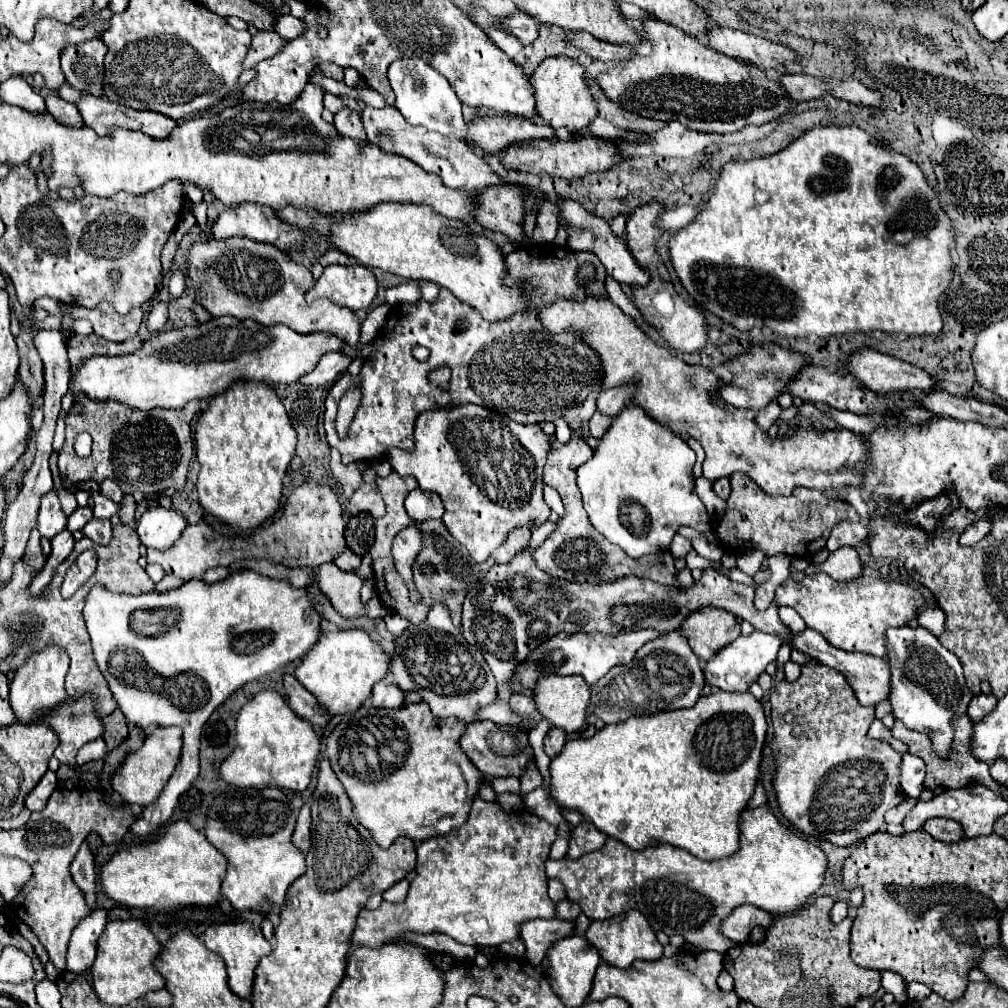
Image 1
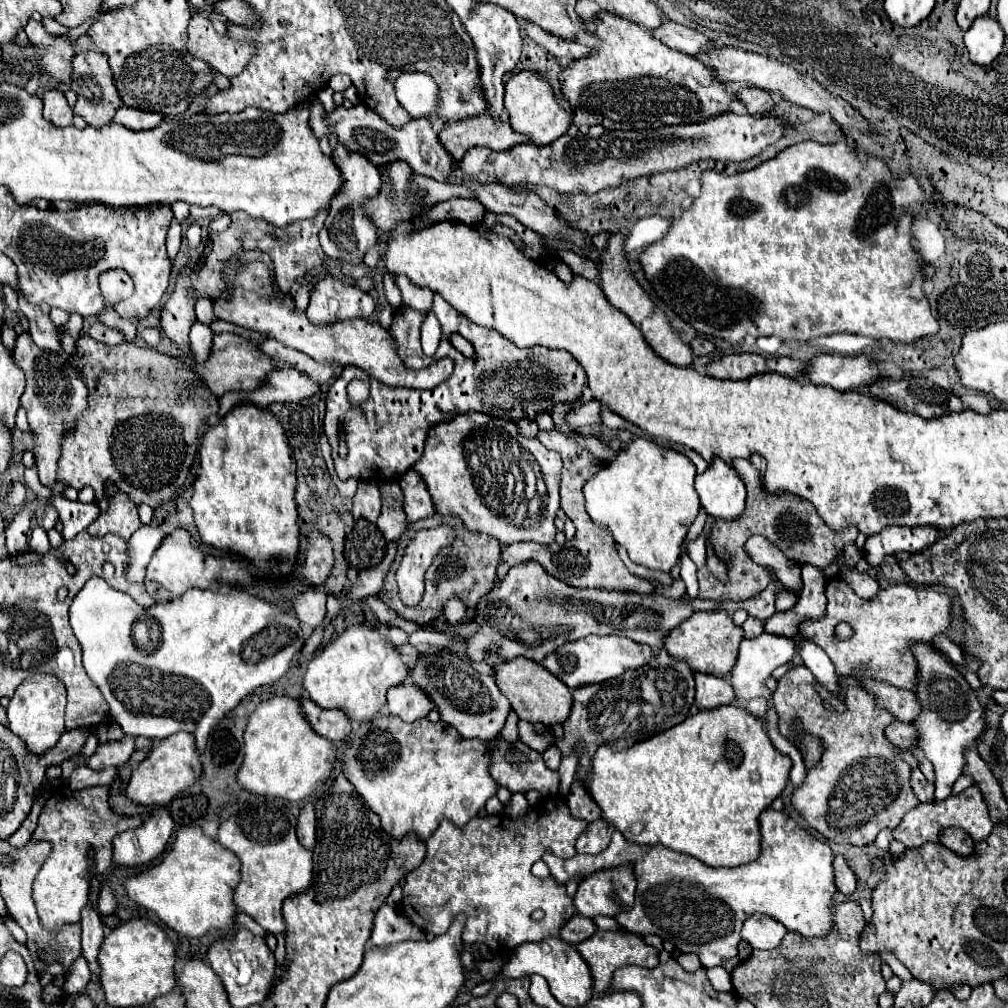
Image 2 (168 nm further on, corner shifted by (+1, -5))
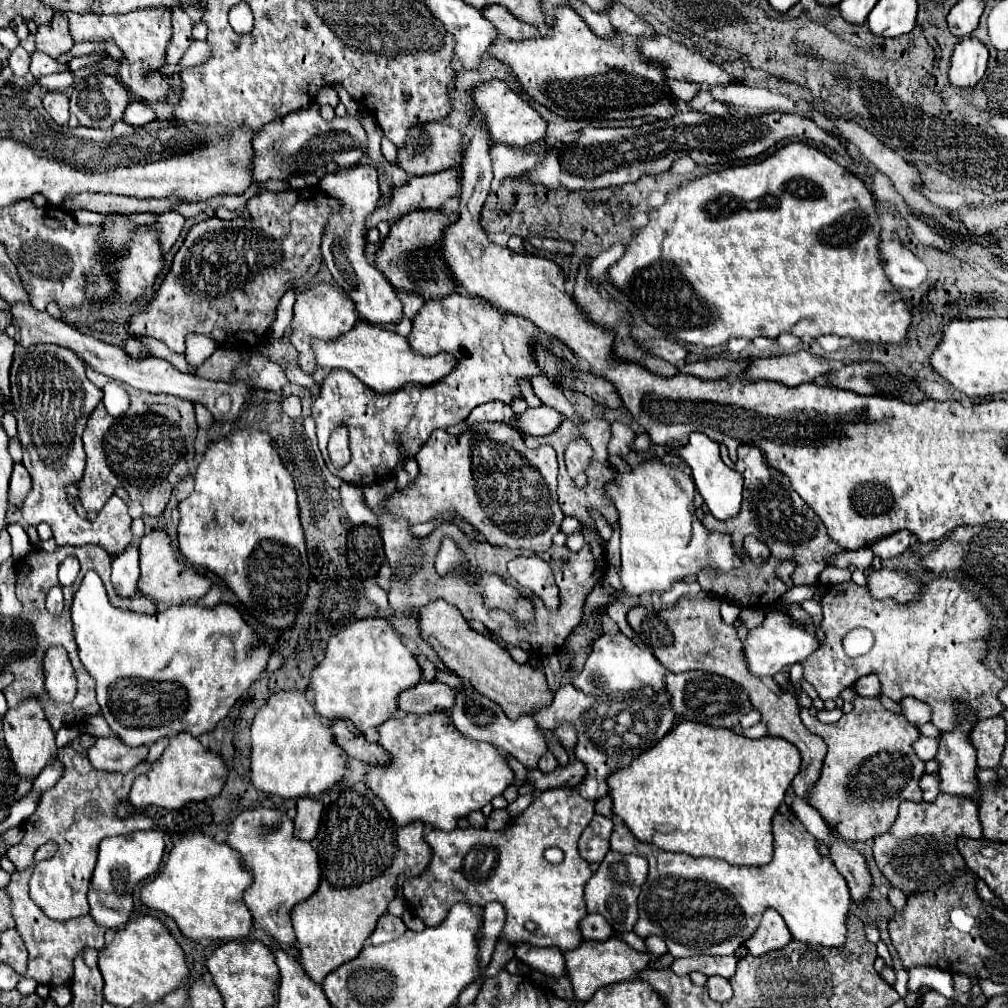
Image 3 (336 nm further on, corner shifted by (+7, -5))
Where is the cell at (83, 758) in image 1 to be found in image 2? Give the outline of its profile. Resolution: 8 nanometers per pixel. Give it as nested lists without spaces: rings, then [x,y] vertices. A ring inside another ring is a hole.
[[[125,737],[121,741],[111,741],[109,745],[99,745],[97,751],[87,761],[87,767],[101,771],[107,767],[119,767],[123,765],[133,753],[133,739]]]

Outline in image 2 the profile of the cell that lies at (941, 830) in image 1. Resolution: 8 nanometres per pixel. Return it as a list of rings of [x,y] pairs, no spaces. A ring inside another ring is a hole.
[[[947,827],[939,833],[939,843],[951,849],[959,855],[971,855],[973,853],[973,839],[959,827]]]

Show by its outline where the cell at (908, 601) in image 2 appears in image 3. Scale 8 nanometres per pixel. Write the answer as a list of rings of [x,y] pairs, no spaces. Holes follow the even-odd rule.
[[[937,577],[925,587],[925,595],[911,605],[901,605],[893,599],[873,599],[867,587],[859,587],[853,581],[831,585],[823,597],[821,629],[827,637],[827,643],[823,643],[819,651],[811,653],[811,657],[803,661],[803,677],[815,687],[823,701],[837,699],[839,693],[853,685],[859,677],[873,673],[881,681],[881,693],[885,693],[895,703],[899,703],[903,697],[915,697],[919,701],[929,703],[933,707],[933,723],[941,731],[949,731],[957,725],[959,703],[967,707],[967,713],[975,713],[977,719],[995,717],[1005,711],[1005,705],[999,701],[997,693],[1005,689],[1007,683],[997,679],[993,671],[989,671],[985,665],[989,653],[989,639],[999,635],[999,631],[993,625],[985,605],[951,577]],[[855,627],[871,629],[875,635],[875,647],[863,657],[851,659],[845,655],[841,639]]]

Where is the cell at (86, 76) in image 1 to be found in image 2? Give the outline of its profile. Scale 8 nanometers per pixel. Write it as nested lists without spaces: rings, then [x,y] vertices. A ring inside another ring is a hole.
[[[97,51],[79,53],[79,55],[73,57],[71,67],[73,67],[71,89],[77,93],[77,103],[73,107],[75,113],[81,115],[93,127],[109,125],[113,113],[121,107],[121,99],[119,99],[119,93],[117,93],[117,89],[113,85],[113,73],[109,69],[105,53],[97,53]]]

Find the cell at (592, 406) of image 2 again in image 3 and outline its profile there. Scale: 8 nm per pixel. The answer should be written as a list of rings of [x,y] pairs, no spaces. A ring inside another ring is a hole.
[[[541,405],[537,409],[527,409],[525,413],[517,413],[515,421],[507,421],[509,427],[517,427],[525,435],[547,435],[559,427],[563,415],[555,409]]]

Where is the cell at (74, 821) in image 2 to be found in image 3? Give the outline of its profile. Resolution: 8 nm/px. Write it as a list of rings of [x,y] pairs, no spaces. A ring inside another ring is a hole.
[[[73,747],[59,749],[57,759],[63,765],[63,775],[51,789],[47,789],[39,797],[37,809],[25,821],[23,829],[25,837],[39,837],[41,841],[55,841],[59,845],[57,853],[51,859],[35,865],[29,887],[33,903],[47,917],[55,921],[67,921],[89,913],[87,889],[97,863],[99,843],[113,835],[125,835],[141,829],[155,829],[155,821],[147,815],[135,815],[131,819],[117,817],[117,805],[129,799],[129,789],[135,777],[147,773],[151,767],[149,763],[139,765],[127,775],[119,775],[93,769],[91,763],[85,759],[85,755],[81,751],[75,751]]]

